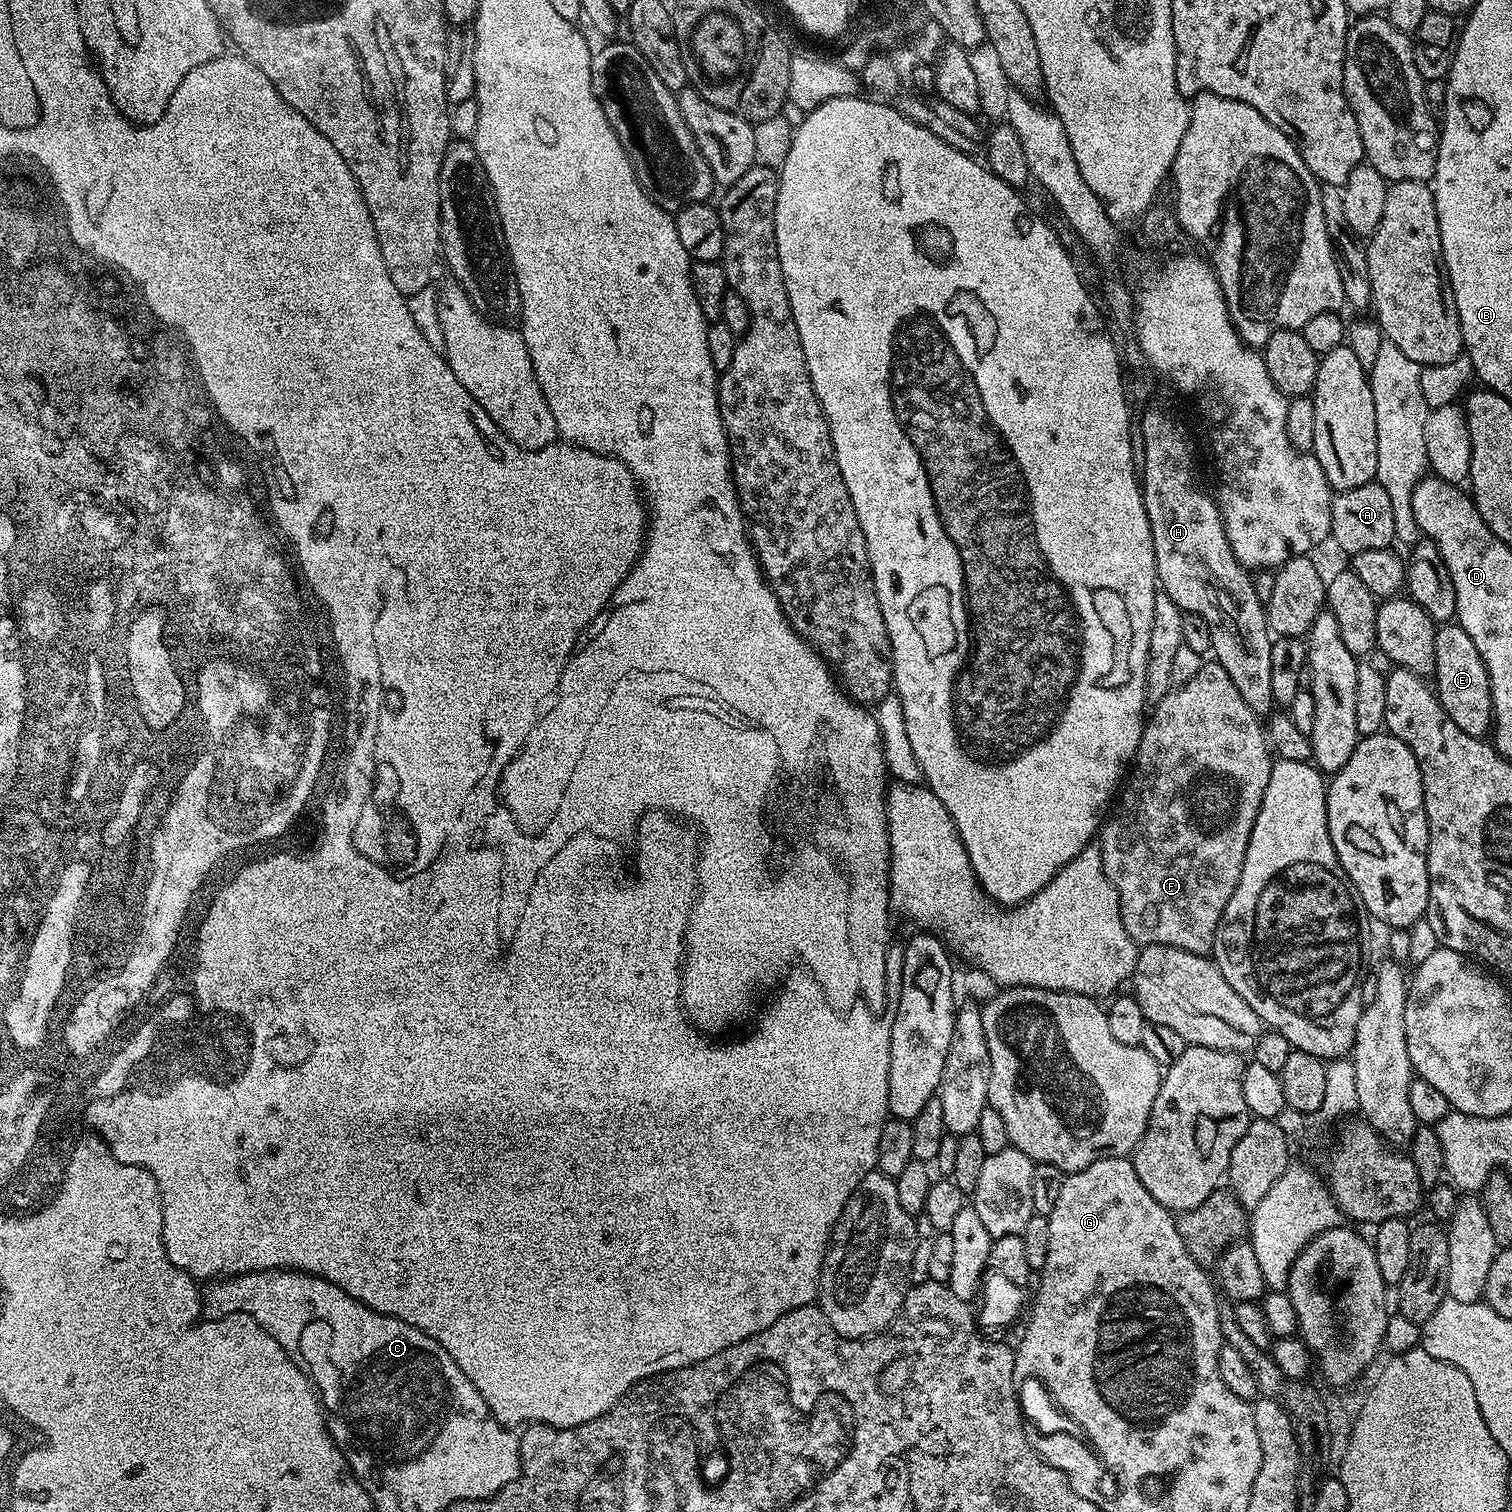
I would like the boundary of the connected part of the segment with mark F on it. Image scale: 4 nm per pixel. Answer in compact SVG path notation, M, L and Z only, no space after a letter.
M1209 662L1202 665L1179 688L1180 685L1166 693L1151 709L1136 751L1136 758L1132 761L1130 771L1118 792L1118 800L1125 805L1117 803L1116 813L1114 808L1111 815L1103 821L1098 833L1098 847L1102 854L1102 866L1106 870L1106 878L1110 878L1116 893L1120 895L1122 926L1126 926L1126 934L1130 934L1130 938L1140 946L1146 944L1174 946L1178 950L1186 950L1202 956L1211 953L1212 939L1216 937L1216 927L1220 925L1220 919L1226 910L1226 902L1230 902L1230 894L1234 894L1238 886L1238 878L1242 874L1242 862L1246 858L1246 846L1254 830L1254 818L1258 818L1258 810L1262 806L1262 794L1266 794L1266 782L1270 782L1274 756L1268 747L1266 728L1261 717L1255 709L1246 706L1242 694L1238 694L1234 681L1230 679L1230 674L1226 674L1226 670L1222 670L1220 664Z

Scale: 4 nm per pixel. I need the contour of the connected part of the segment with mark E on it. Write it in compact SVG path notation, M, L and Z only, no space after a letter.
M1444 622L1437 627L1434 638L1432 676L1434 677L1434 691L1440 698L1440 705L1446 710L1446 714L1450 714L1450 718L1454 718L1458 730L1471 736L1487 737L1494 728L1490 678L1478 654L1478 646L1474 646L1470 634L1462 630L1459 622Z

